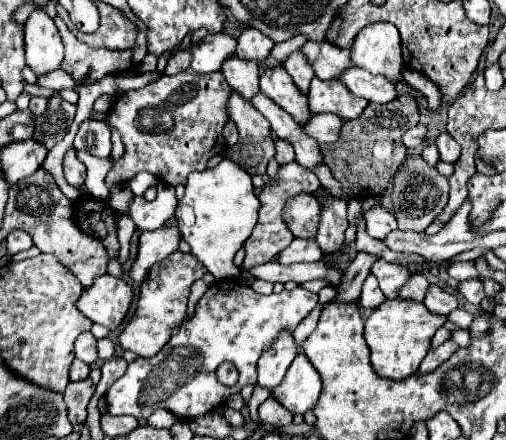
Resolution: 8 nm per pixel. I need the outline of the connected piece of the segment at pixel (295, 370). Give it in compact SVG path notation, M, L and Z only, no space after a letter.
M297 354L289 366L285 380L271 392L291 414L309 412L321 394L321 376L305 354Z

